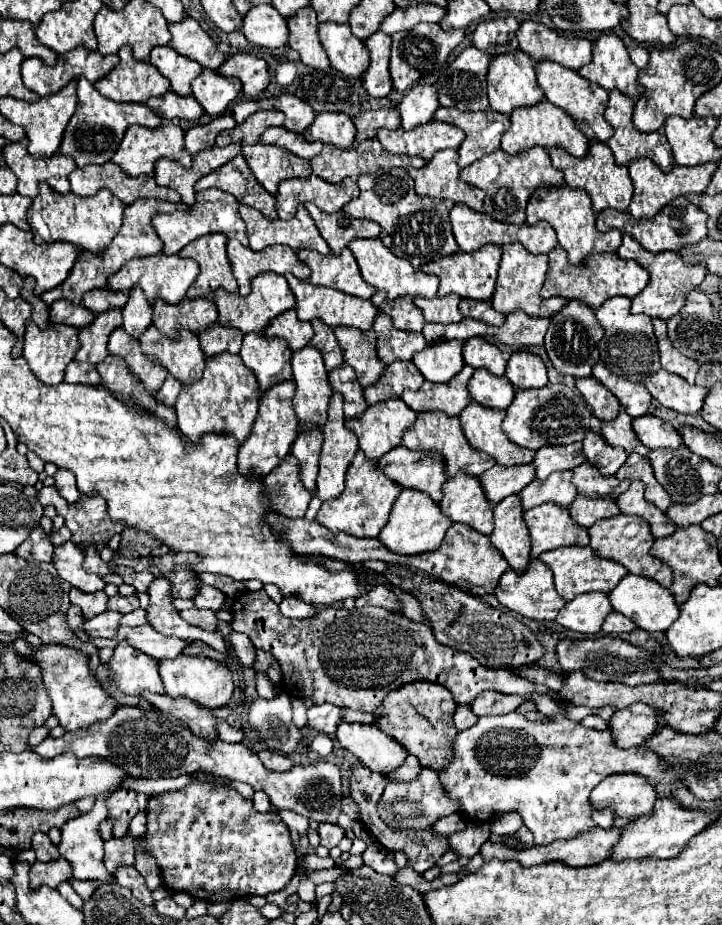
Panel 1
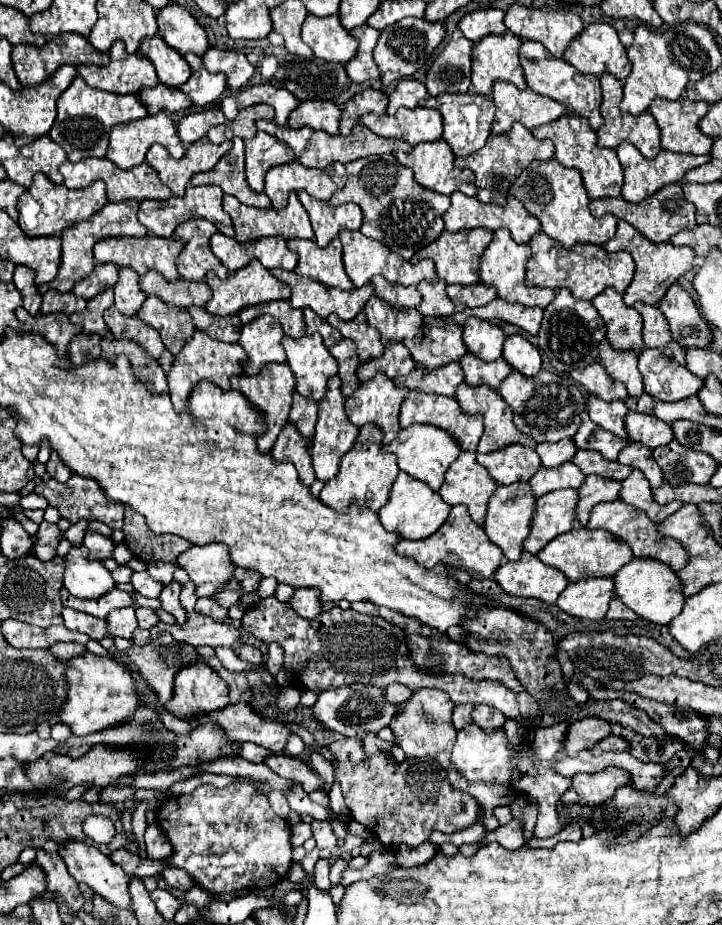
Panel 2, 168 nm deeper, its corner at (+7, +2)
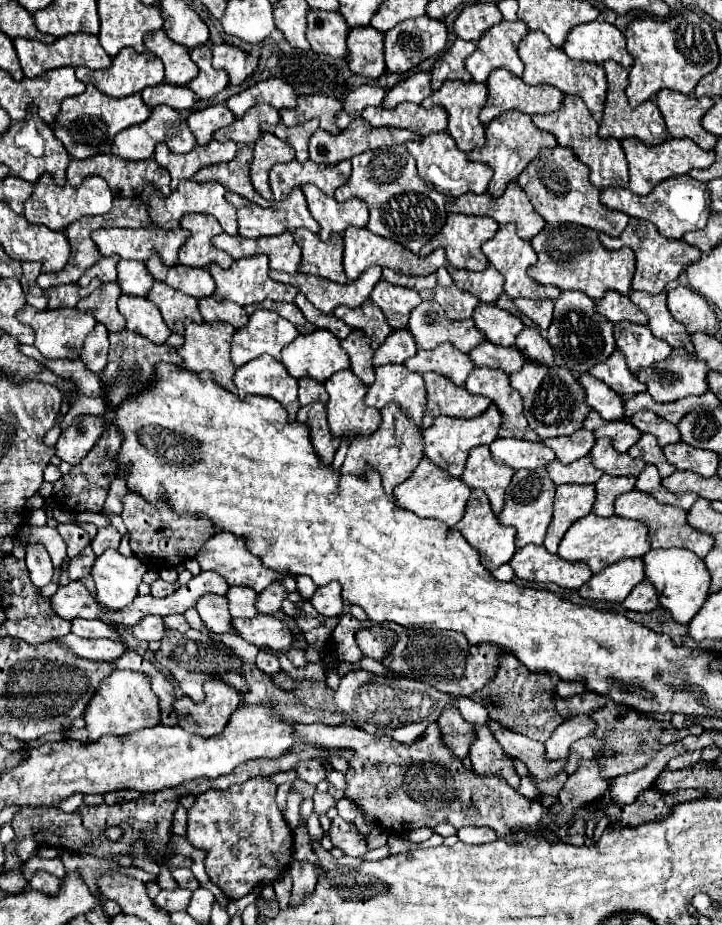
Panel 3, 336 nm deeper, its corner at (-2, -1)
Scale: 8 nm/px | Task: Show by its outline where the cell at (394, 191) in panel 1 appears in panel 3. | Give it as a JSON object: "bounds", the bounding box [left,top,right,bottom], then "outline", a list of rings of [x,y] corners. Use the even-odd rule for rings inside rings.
{"bounds":[334,146,448,254],"outline":[[[406,146],[370,150],[354,156],[350,180],[334,194],[336,202],[346,202],[348,198],[360,198],[366,202],[370,210],[366,228],[370,232],[390,238],[414,254],[418,254],[420,248],[442,230],[448,218],[448,198],[418,178],[414,158],[406,152]]]}

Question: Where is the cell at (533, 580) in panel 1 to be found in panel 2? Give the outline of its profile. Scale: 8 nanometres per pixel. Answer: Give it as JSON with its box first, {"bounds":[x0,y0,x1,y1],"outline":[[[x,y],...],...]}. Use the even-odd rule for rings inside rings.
{"bounds":[493,551,567,603],"outline":[[[523,551],[521,559],[503,563],[493,579],[507,591],[517,597],[537,597],[545,603],[557,601],[561,591],[567,587],[567,577],[561,571],[539,561],[537,555]]]}

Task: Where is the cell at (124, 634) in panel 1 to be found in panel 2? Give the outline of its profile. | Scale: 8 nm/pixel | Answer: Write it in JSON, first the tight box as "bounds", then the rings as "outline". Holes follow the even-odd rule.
{"bounds":[153,611,241,647],"outline":[[[195,611],[189,613],[189,621],[185,625],[165,625],[165,623],[155,625],[153,637],[157,637],[161,631],[169,631],[175,641],[189,643],[195,647],[201,647],[201,645],[233,647],[241,641],[241,629],[227,623],[219,623]]]}

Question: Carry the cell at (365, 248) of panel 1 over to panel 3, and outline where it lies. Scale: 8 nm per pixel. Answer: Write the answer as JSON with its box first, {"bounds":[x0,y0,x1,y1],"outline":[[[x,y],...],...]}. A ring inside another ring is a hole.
{"bounds":[344,226,446,282],"outline":[[[350,226],[344,232],[344,272],[346,272],[346,276],[348,276],[350,282],[358,280],[366,272],[366,268],[370,268],[370,266],[390,268],[390,270],[406,274],[406,276],[428,276],[428,274],[434,274],[444,264],[446,264],[446,258],[444,258],[442,248],[436,248],[426,258],[418,258],[412,252],[406,252],[406,248],[402,248],[400,244],[396,244],[392,240],[386,240],[386,238],[380,238],[380,236],[372,234],[366,228]]]}

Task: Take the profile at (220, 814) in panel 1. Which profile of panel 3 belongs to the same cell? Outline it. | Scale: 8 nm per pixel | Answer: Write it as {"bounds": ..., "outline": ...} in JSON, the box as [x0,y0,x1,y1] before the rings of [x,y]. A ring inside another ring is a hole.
{"bounds":[186,778,294,900],"outline":[[[252,778],[244,784],[236,784],[226,790],[206,790],[196,798],[196,804],[188,810],[186,838],[194,848],[206,850],[206,872],[210,882],[222,888],[222,892],[232,900],[246,896],[256,886],[274,884],[274,880],[284,876],[284,870],[288,872],[290,868],[294,836],[282,812],[278,810],[274,796],[276,786],[268,782],[268,778]]]}

